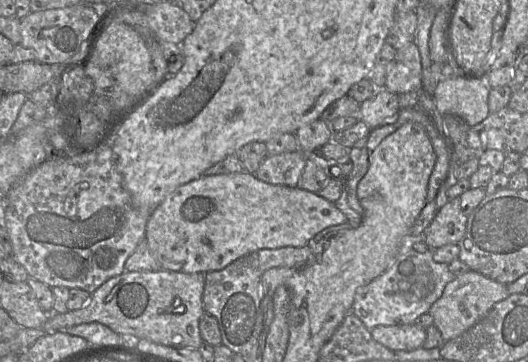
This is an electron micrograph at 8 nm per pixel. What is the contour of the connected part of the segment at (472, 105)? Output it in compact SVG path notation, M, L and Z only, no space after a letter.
M453 76L438 82L433 99L439 112L455 115L470 127L488 115L489 86L486 81Z

